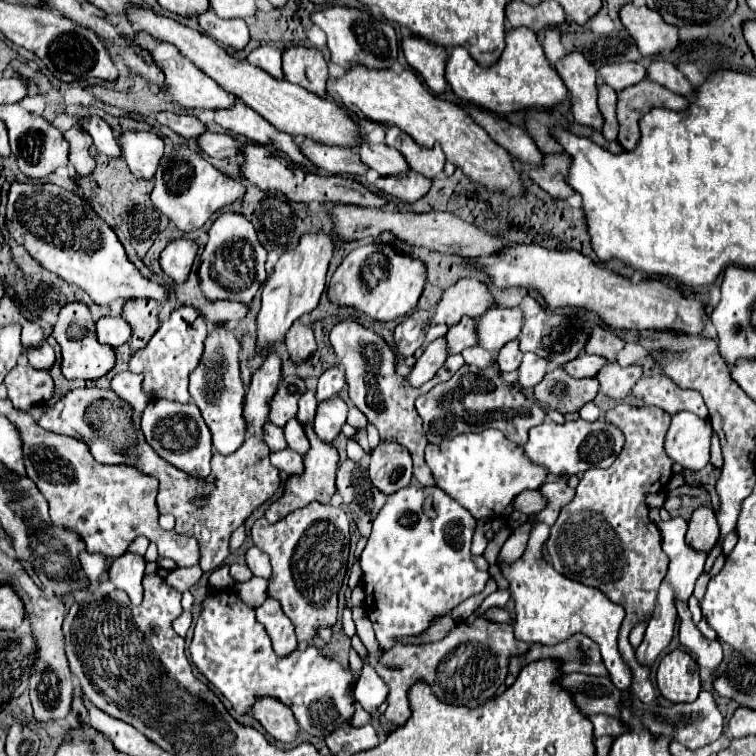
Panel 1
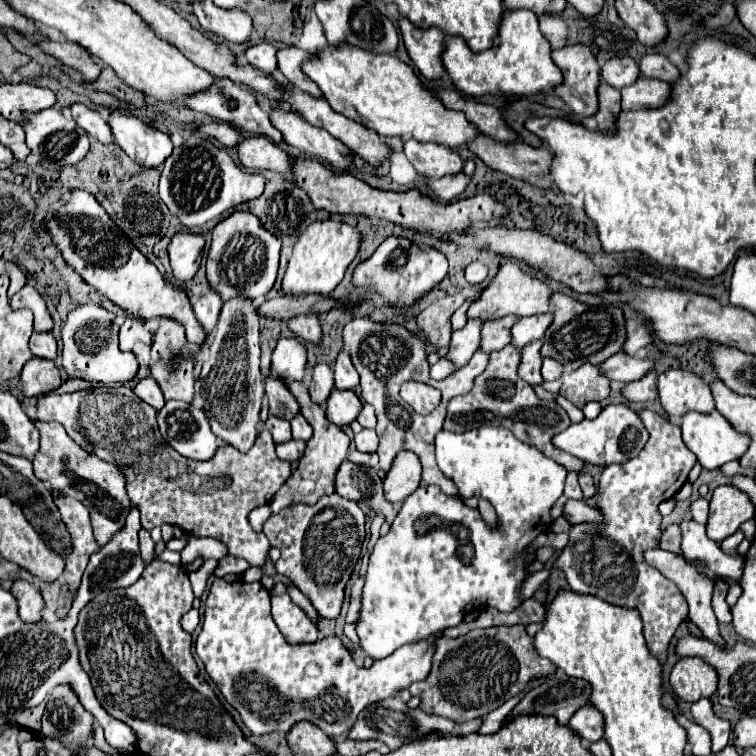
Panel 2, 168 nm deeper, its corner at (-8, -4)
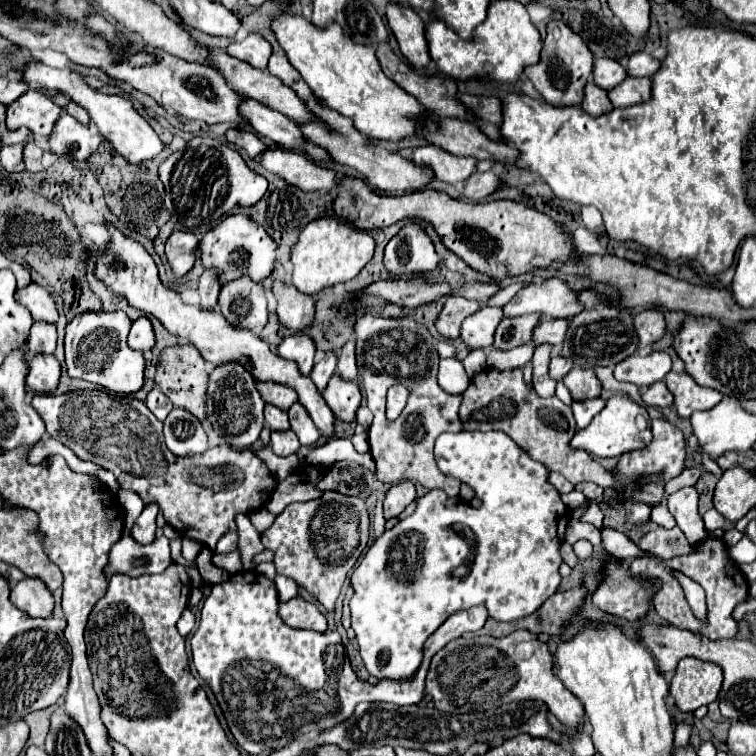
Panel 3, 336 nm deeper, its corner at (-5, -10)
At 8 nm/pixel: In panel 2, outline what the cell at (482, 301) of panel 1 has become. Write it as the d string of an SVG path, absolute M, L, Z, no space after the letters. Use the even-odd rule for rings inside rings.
M507 262L499 268L497 276L483 288L483 292L469 304L467 318L479 318L479 320L497 320L501 316L533 316L541 312L549 312L549 296L551 290L541 280L531 278L529 274L521 272L517 262Z

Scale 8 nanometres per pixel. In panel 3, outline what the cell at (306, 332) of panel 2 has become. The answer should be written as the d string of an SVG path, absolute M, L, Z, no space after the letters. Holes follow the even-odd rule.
M274 280L272 294L278 300L276 314L286 328L302 330L312 324L314 318L314 298L298 292L292 284Z

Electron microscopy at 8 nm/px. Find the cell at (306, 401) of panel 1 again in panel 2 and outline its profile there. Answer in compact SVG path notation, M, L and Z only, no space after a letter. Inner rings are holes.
M317 364L313 370L313 382L309 386L311 400L315 404L325 406L325 400L329 398L329 392L333 390L333 372L327 364Z

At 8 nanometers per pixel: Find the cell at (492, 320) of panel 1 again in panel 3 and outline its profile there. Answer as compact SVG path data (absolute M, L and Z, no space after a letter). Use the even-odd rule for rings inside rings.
M546 318L546 320L534 330L534 342L536 342L536 344L562 346L562 342L564 342L564 338L566 338L566 326L570 326L570 320Z

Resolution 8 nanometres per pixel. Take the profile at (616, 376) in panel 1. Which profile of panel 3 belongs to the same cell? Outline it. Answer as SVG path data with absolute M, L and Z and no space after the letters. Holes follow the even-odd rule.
M656 382L648 390L644 390L642 400L648 406L656 406L656 408L666 408L666 406L672 406L674 404L674 396L670 394L670 390L666 388L664 382Z

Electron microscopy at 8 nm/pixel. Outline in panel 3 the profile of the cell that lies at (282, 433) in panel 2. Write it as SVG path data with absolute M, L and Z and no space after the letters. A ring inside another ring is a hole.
M266 404L264 408L264 416L266 416L266 424L272 428L272 430L288 430L288 412L276 408L276 406L270 406Z

